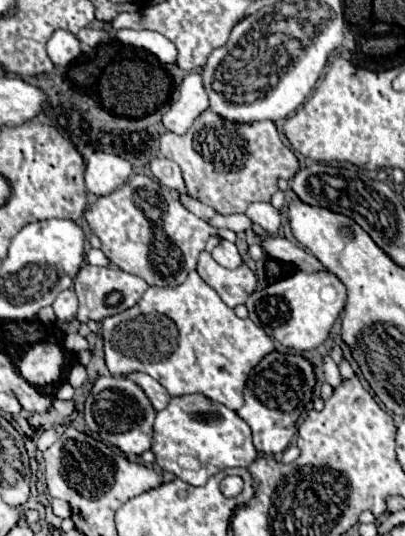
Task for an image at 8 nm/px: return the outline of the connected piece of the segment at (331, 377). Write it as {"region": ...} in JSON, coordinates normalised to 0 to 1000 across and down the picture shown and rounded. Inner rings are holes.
{"region":[[[798,662],[798,692],[802,692],[802,707],[807,707],[807,715],[817,722],[832,722],[842,715],[837,685],[832,685],[832,677],[812,662]]]}

